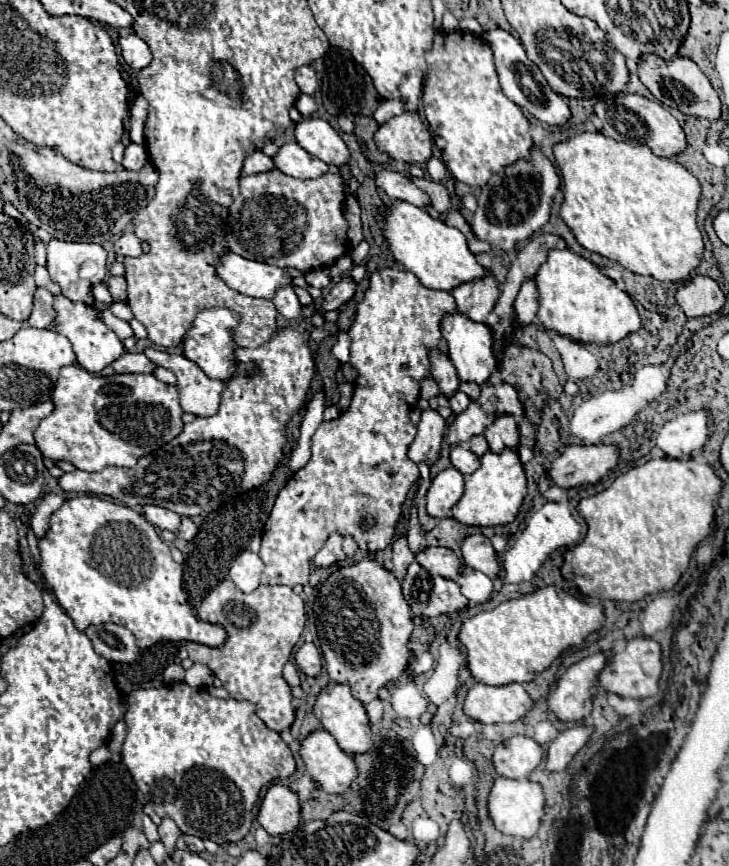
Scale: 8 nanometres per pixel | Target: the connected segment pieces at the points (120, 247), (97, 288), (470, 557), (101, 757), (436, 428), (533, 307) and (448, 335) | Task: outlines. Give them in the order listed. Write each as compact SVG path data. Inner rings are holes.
M131 232L119 236L119 238L115 240L113 250L115 250L115 254L119 254L119 256L141 256L141 254L143 254L143 250L141 250L141 240L139 240L135 234L131 234Z
M99 282L99 284L93 286L93 296L95 296L97 302L103 302L103 304L107 304L107 306L111 306L111 304L115 302L115 300L111 298L111 294L109 294L109 290L107 290L107 286L105 286L103 282Z
M473 534L467 536L463 546L463 560L467 566L483 572L489 578L497 578L499 576L499 560L497 560L497 552L491 544L491 540L483 534Z
M99 746L97 750L93 750L93 752L91 752L91 756L89 756L89 762L91 762L93 766L101 766L103 762L107 762L107 758L111 758L111 754L109 754L109 748L107 748L107 746Z
M425 410L421 414L421 422L417 424L417 436L407 450L409 458L415 464L419 462L429 464L429 466L435 464L439 460L445 428L447 428L447 422L435 410Z
M527 278L521 288L519 288L519 294L515 298L515 316L517 316L517 322L521 326L527 326L531 324L531 320L535 318L537 314L537 284L535 284L535 278Z
M459 312L455 314L447 314L441 322L441 332L443 338L449 344L449 358L457 370L457 376L461 382L477 382L479 386L487 384L489 376L493 374L493 370L499 366L497 356L493 352L493 334L485 324L479 322L471 322L467 318L463 318Z

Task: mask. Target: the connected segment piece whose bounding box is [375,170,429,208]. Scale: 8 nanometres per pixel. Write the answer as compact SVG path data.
M381 170L377 174L377 186L385 190L385 194L391 200L405 200L411 202L419 208L427 208L429 206L429 196L427 192L423 192L421 188L417 188L409 176L399 174L399 172L389 172L389 170Z

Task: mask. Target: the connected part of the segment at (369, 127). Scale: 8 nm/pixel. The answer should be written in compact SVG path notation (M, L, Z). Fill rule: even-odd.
M357 116L355 118L355 136L359 140L359 146L361 146L361 152L365 154L365 158L373 164L387 164L391 158L387 154L379 152L373 142L373 132L377 128L379 128L379 124L371 116Z

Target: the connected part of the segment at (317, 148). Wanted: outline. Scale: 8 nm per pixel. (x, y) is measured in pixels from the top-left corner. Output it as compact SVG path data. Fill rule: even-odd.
M307 118L297 122L295 138L309 154L321 158L327 164L343 166L351 158L351 152L343 142L341 134L335 132L327 120Z

